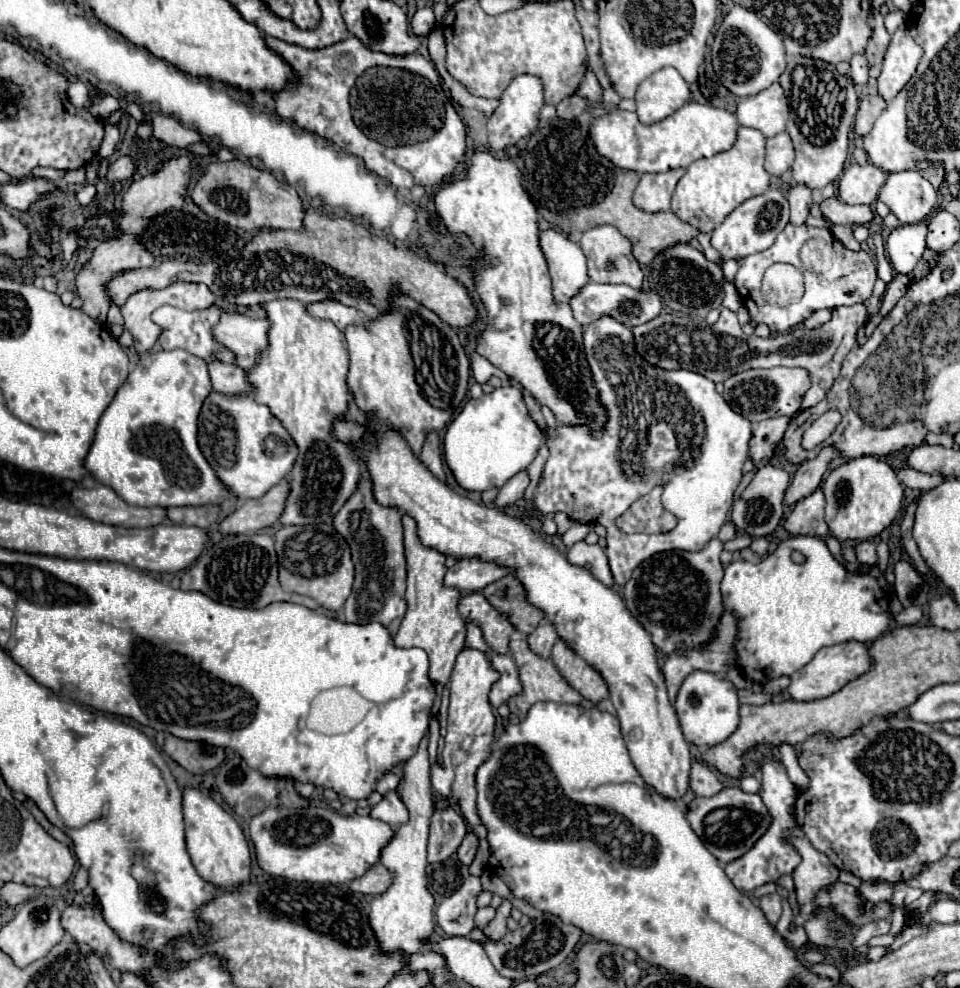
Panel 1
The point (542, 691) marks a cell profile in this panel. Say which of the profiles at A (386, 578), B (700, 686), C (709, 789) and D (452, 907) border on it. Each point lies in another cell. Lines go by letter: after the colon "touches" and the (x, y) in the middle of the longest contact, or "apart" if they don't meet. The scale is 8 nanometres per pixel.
A: apart
B: apart
C: apart
D: apart

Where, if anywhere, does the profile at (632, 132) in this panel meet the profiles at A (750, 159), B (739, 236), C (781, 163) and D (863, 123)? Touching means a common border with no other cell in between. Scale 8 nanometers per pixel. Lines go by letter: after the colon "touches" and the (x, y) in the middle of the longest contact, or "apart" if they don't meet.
A: touches (716, 153)
B: apart
C: apart
D: apart

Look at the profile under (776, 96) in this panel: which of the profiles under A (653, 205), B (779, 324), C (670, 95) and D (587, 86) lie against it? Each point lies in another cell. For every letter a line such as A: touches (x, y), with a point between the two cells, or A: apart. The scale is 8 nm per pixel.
A: apart
B: apart
C: apart
D: apart

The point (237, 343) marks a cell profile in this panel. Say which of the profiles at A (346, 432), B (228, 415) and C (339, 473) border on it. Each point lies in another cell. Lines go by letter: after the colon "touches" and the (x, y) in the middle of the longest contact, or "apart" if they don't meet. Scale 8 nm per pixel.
A: apart
B: apart
C: touches (266, 340)

